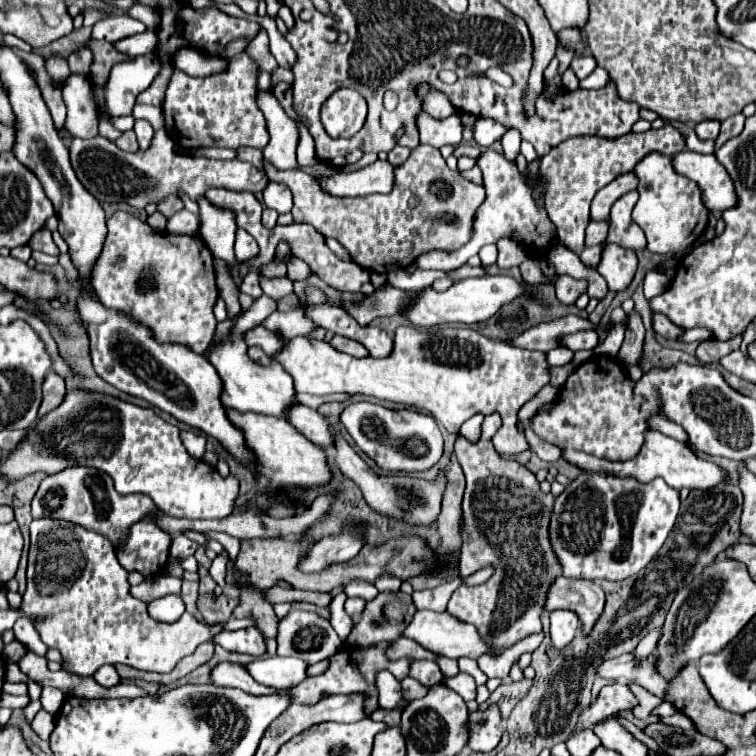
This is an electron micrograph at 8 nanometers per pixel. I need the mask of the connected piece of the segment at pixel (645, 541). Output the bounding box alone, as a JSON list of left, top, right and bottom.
[549,473,679,581]

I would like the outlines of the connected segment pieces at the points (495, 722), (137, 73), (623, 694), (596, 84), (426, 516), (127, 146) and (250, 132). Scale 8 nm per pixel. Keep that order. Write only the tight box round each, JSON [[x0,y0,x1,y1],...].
[[467,705,501,753],[95,53,163,117],[573,683,637,733],[579,67,609,89],[329,421,443,525],[115,131,139,153],[165,51,269,149]]

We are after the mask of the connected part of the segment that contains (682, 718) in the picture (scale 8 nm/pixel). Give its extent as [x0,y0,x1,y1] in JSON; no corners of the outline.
[661,712,694,730]

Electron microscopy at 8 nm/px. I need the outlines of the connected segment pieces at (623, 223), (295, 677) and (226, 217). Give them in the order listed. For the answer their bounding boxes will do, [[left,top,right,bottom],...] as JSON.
[[607,191,647,251],[247,657,307,689],[197,195,240,277]]

